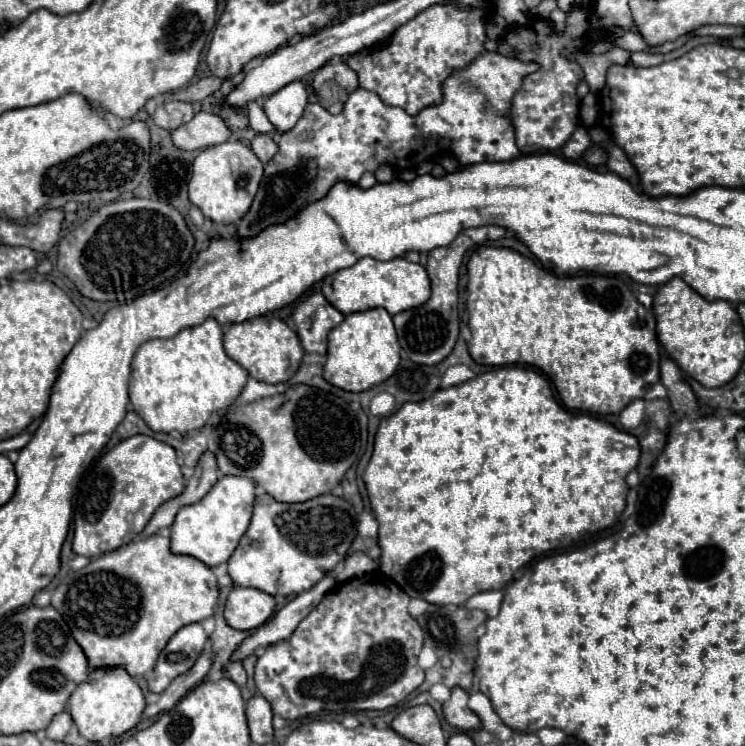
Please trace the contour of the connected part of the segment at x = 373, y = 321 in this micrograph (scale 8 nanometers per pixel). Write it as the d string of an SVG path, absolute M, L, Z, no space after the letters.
M369 309L361 313L351 313L329 333L327 361L323 365L323 377L327 383L359 393L367 391L373 385L389 379L399 365L401 347L397 343L397 333L393 327L393 319L385 309Z

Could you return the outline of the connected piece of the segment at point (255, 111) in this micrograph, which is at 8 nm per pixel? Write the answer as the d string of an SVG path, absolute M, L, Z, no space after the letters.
M253 101L248 103L247 111L249 116L249 124L256 133L269 133L275 129L271 122L269 122L263 108L257 102Z

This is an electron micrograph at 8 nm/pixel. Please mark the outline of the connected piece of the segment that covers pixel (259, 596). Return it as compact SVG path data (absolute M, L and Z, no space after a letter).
M233 587L225 603L225 619L229 627L239 631L249 631L261 627L275 609L275 601L271 595L259 589L247 587Z

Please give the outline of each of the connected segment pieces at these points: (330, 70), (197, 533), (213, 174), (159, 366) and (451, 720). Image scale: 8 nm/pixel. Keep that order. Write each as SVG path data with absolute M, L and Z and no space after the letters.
M332 57L321 69L315 71L313 89L319 105L329 113L341 113L347 97L357 91L357 75L351 71L341 57Z
M221 477L199 503L181 507L177 511L171 525L171 551L177 555L195 557L207 567L217 567L225 563L249 527L253 501L255 483L245 477Z
M225 141L201 151L193 161L189 201L215 223L237 223L251 207L263 177L263 163L241 141Z
M207 319L205 323L197 327L187 327L179 331L171 339L151 339L143 343L131 363L131 379L129 379L129 401L143 417L143 421L149 425L153 431L179 431L185 435L191 429L205 427L209 417L221 409L227 409L241 393L245 387L249 375L247 371L235 363L223 349L223 331L215 319Z
M461 687L451 689L451 697L443 703L443 715L449 725L457 729L479 729L481 723L477 715L467 707L467 697L469 693L463 691Z

